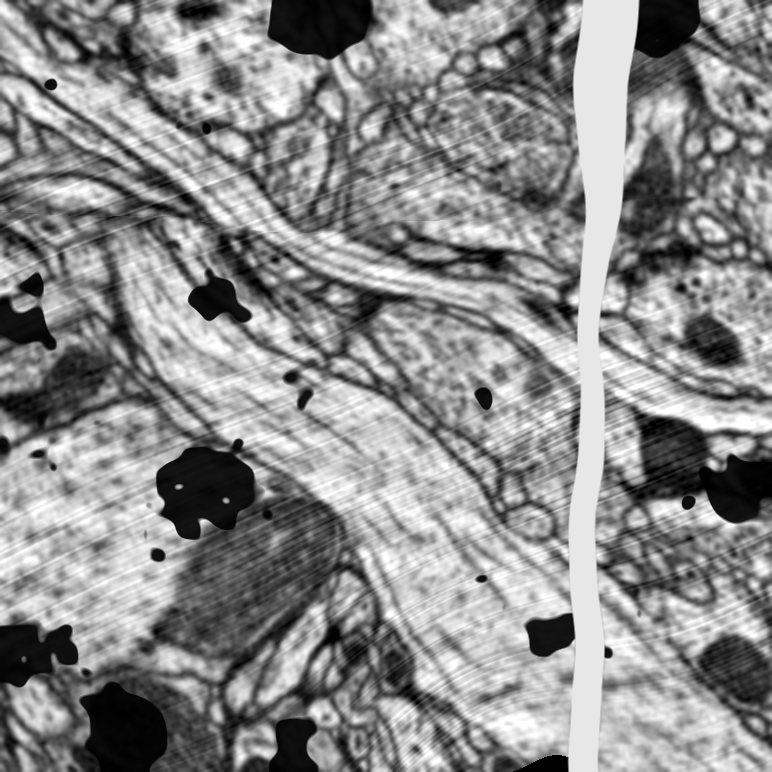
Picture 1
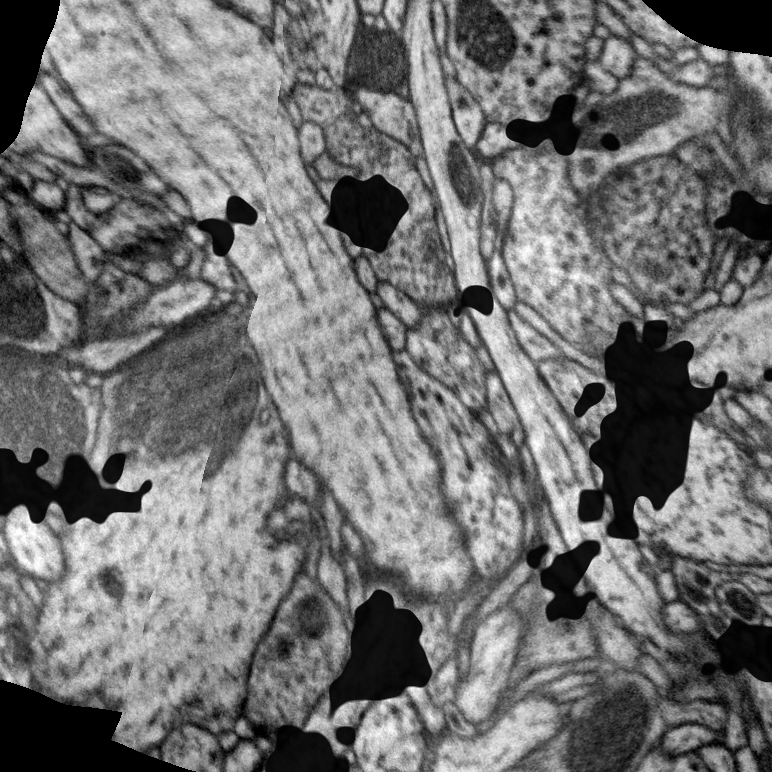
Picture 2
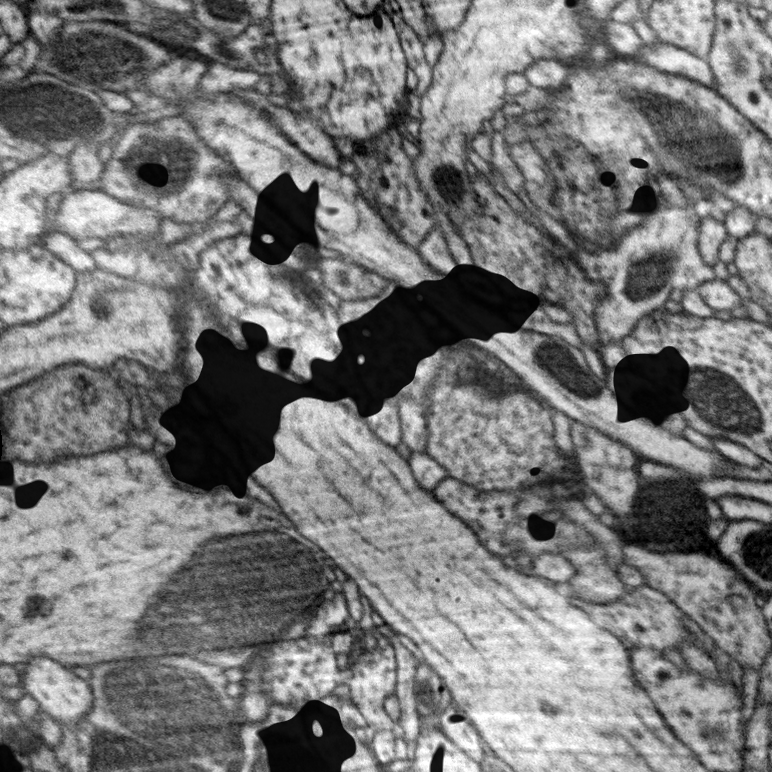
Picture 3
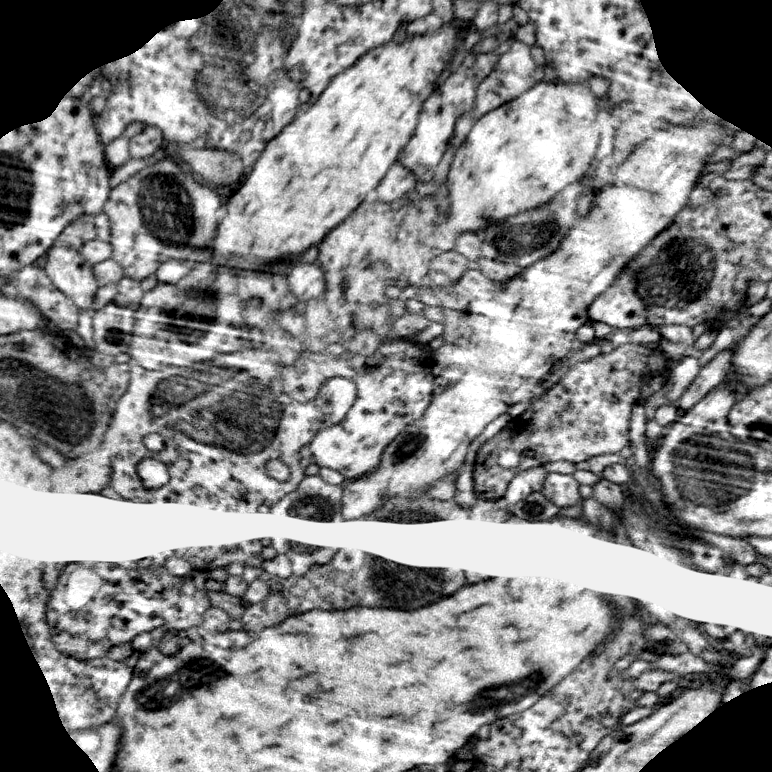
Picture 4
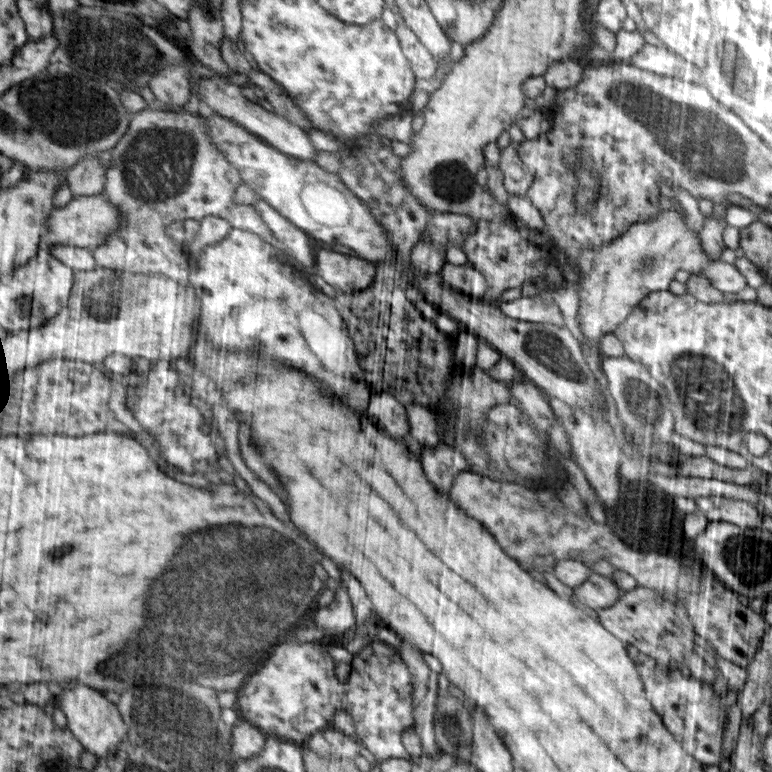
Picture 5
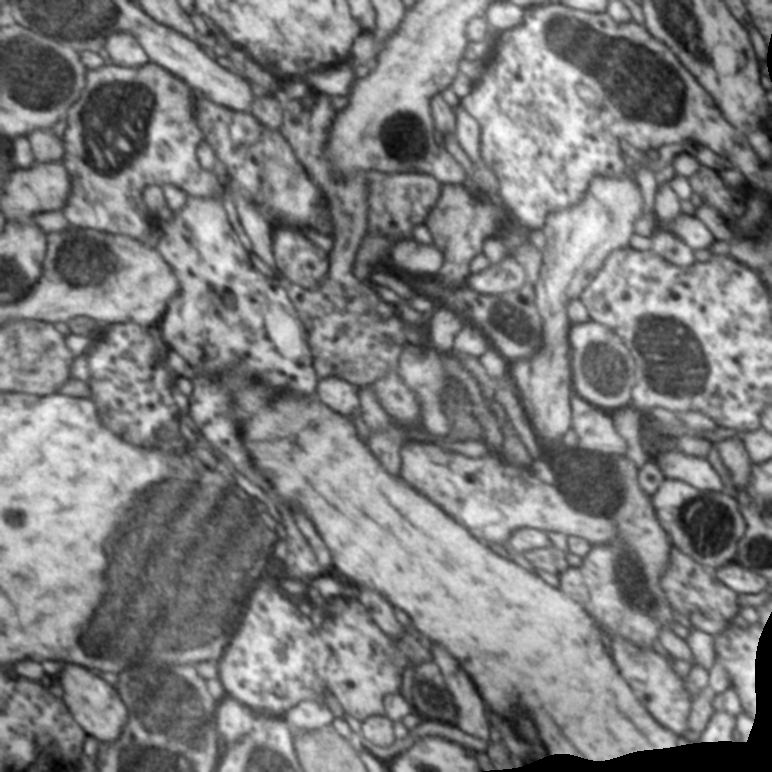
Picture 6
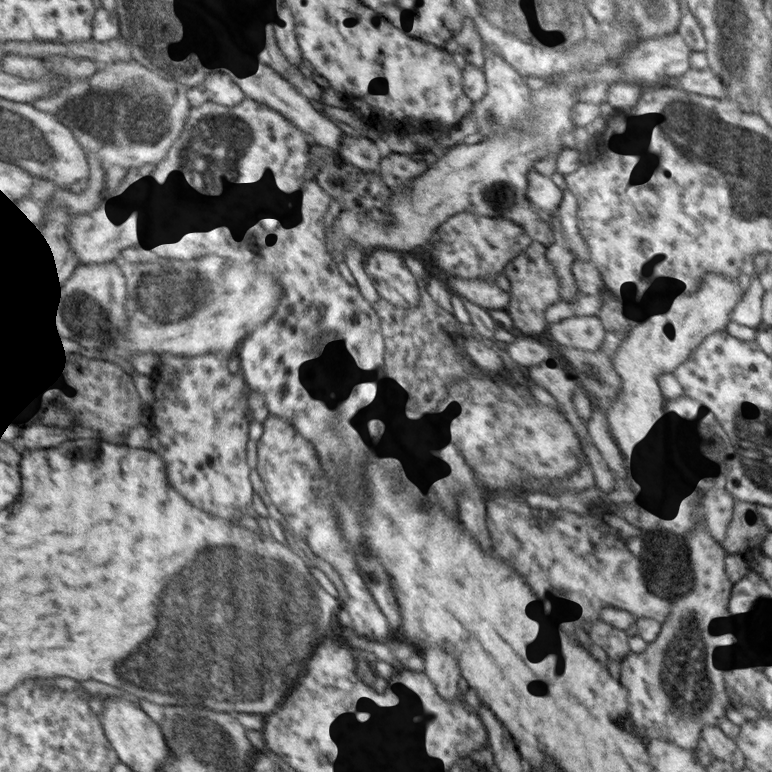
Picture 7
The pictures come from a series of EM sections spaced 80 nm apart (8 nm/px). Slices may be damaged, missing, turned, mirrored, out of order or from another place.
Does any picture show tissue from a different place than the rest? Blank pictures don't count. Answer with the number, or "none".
4

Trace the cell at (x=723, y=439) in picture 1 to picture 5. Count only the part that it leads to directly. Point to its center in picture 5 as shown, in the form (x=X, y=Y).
(x=744, y=515)

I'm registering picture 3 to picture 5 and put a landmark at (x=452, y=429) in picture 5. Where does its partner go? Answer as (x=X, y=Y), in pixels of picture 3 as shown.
(x=445, y=442)

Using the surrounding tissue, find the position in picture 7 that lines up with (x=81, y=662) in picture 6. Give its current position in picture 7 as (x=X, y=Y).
(x=119, y=684)

